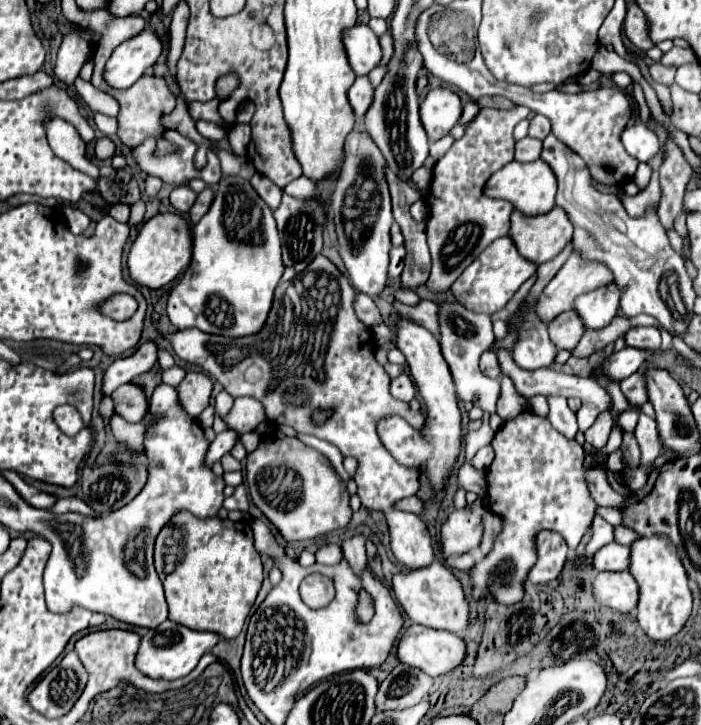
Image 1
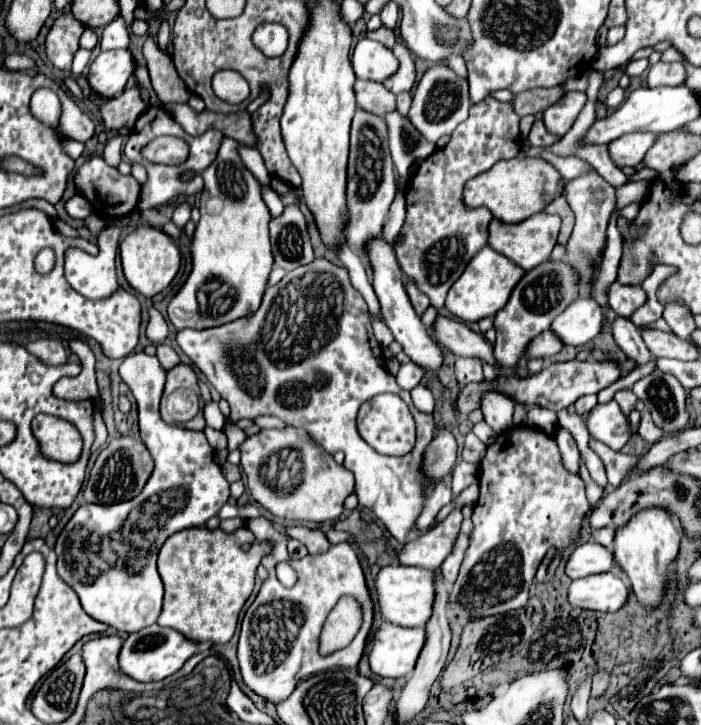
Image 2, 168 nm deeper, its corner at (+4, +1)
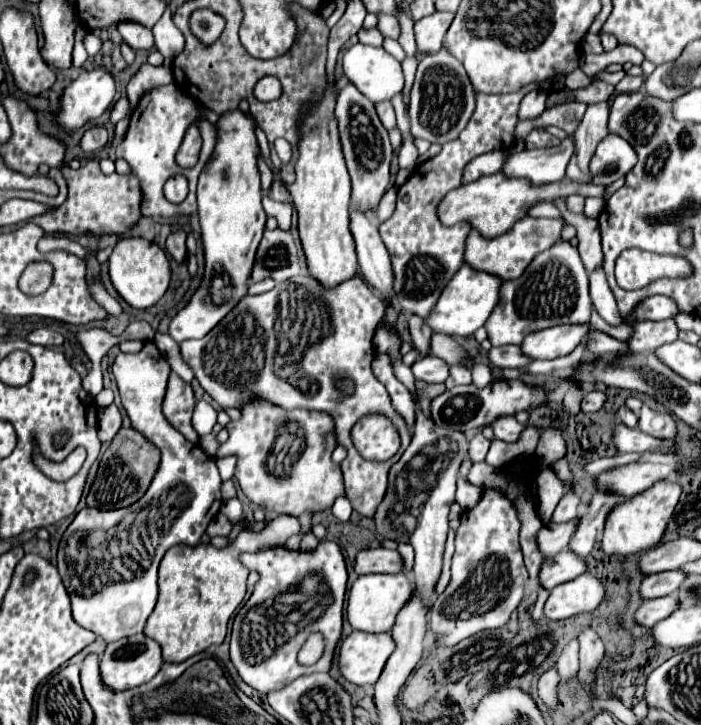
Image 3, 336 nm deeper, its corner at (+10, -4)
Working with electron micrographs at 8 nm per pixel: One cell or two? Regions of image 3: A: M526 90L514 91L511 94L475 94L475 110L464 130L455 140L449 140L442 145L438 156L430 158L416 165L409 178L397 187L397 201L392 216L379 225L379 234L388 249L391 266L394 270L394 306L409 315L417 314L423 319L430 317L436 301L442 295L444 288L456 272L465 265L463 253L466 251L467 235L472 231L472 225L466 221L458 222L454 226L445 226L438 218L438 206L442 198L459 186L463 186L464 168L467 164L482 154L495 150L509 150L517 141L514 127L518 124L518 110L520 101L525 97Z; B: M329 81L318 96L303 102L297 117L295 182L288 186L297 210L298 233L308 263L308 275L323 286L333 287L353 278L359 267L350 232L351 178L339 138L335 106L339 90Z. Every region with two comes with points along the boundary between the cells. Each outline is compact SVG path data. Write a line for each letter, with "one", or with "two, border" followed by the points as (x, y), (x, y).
A: one
B: one

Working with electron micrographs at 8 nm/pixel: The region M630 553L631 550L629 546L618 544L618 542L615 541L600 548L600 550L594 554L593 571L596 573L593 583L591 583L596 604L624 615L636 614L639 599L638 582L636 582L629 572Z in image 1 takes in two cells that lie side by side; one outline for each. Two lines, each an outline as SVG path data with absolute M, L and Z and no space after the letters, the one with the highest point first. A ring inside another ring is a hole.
M610 542L594 554L593 571L621 572L629 570L630 567L630 547L618 542Z
M629 570L596 572L591 589L596 604L624 615L636 614L639 587Z

